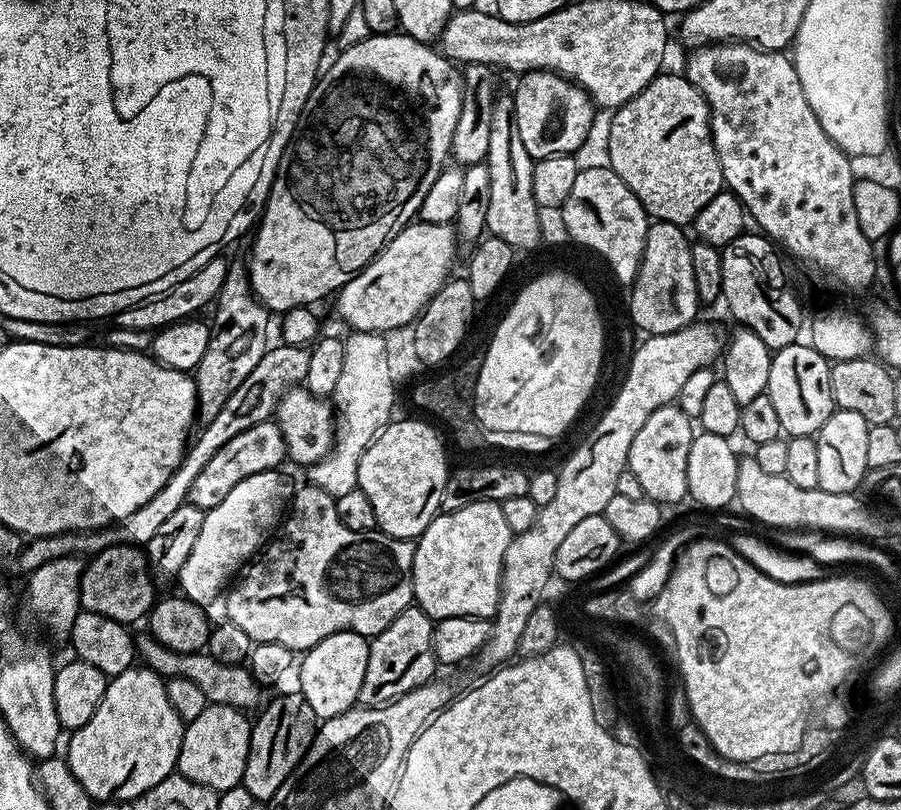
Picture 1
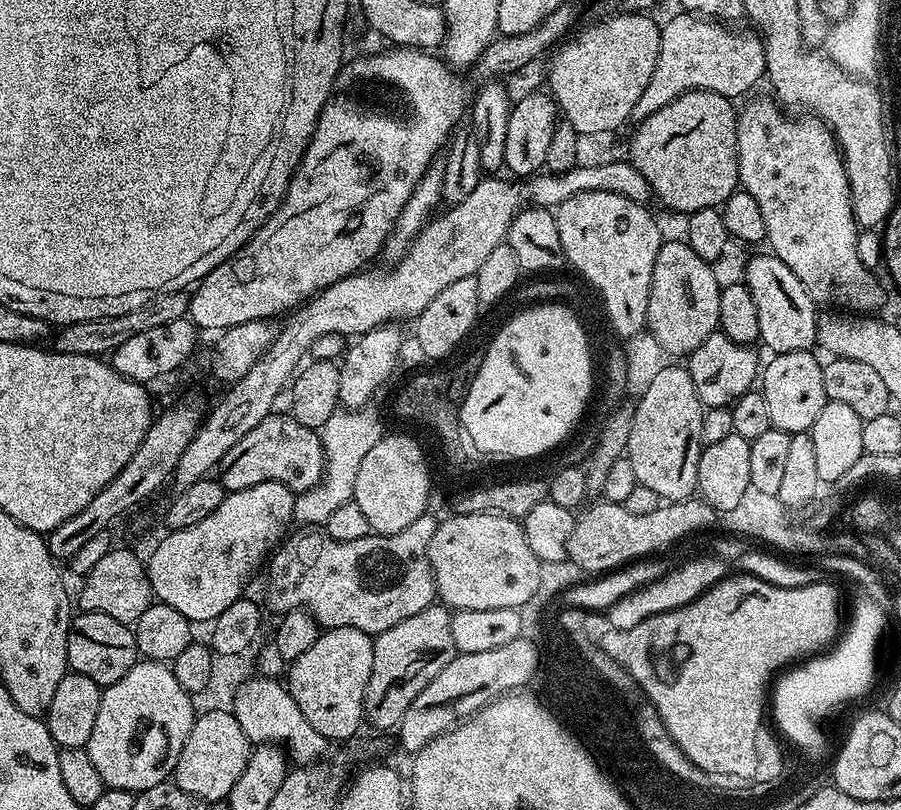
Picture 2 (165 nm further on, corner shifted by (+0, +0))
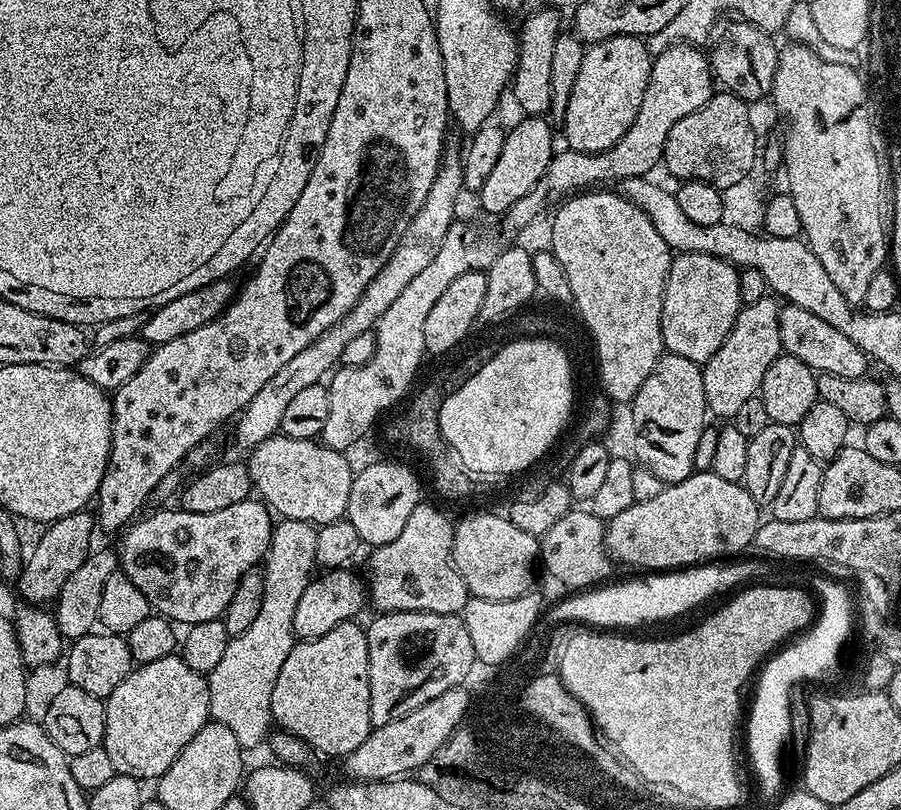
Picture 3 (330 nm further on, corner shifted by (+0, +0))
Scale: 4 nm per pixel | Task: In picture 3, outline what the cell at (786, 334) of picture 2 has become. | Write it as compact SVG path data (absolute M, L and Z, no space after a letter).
M785 303L780 310L778 330L781 349L787 355L806 362L806 366L810 366L817 374L829 372L846 378L856 378L867 373L870 360L861 348L854 342L850 342L850 338L846 338L842 330L834 330L834 326L822 322L822 318L810 314L810 310L802 310L802 306Z

